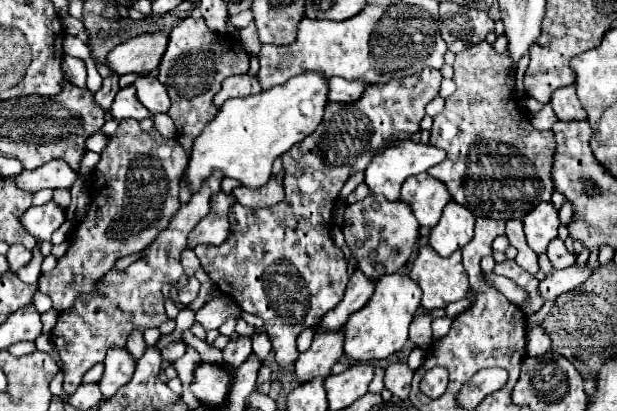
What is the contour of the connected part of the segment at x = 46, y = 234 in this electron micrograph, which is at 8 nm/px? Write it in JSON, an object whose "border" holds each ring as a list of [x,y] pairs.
{"border":[[[49,201],[39,207],[29,207],[19,217],[19,221],[25,231],[31,233],[37,241],[51,241],[53,231],[57,231],[65,221],[65,211],[59,209],[53,201]]]}

